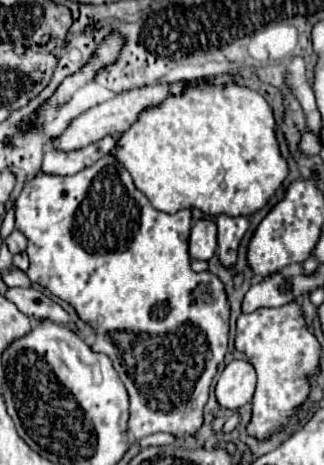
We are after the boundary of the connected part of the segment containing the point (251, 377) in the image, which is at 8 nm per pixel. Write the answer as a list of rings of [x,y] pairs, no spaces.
[[[232,361],[222,371],[214,393],[220,407],[240,409],[252,399],[254,387],[256,387],[254,367],[248,361]]]

